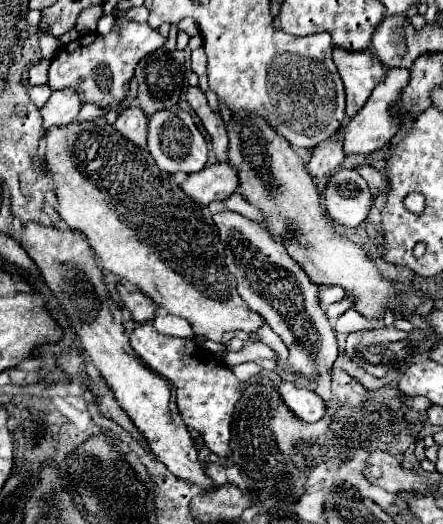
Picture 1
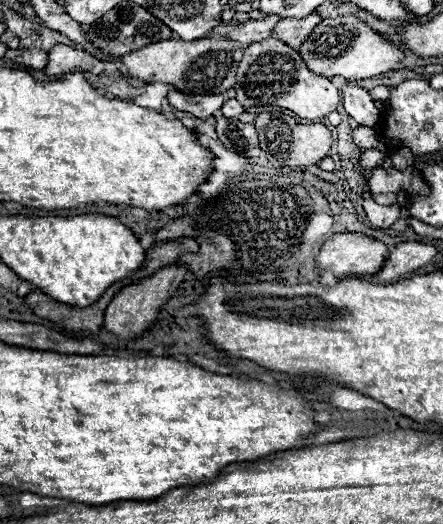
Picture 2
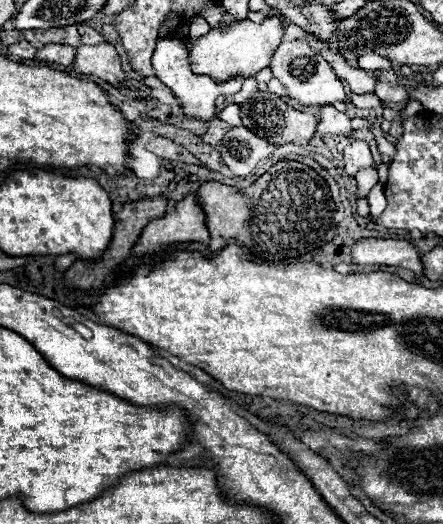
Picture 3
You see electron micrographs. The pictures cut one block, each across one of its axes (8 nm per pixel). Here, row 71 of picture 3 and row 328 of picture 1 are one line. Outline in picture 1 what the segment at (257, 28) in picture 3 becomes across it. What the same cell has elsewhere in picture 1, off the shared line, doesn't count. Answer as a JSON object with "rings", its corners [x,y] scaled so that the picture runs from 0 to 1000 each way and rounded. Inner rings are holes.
{"rings":[[[163,233],[140,244],[117,244],[99,256],[99,275],[99,302],[108,302],[108,328],[131,374],[131,405],[158,439],[194,450],[230,511],[289,534],[352,576],[357,588],[424,611],[442,637],[483,653],[501,653],[510,634],[546,630],[555,637],[582,637],[596,611],[555,584],[533,553],[533,531],[506,504],[506,469],[474,401],[415,378],[415,366],[388,336],[370,332],[352,309],[343,309],[334,286],[298,279],[284,263],[262,256],[257,240],[230,233]]]}

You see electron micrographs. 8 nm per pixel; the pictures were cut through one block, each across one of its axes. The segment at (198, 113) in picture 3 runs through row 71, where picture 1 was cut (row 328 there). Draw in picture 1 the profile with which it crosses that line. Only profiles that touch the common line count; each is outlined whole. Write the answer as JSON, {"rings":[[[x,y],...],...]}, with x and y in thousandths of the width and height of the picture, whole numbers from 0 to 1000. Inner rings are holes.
{"rings":[[[352,599],[352,607],[343,611],[343,622],[370,641],[411,641],[411,645],[429,645],[429,649],[438,645],[438,634],[424,622],[424,615],[402,607],[402,603]]]}

